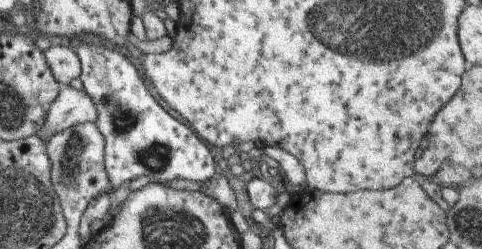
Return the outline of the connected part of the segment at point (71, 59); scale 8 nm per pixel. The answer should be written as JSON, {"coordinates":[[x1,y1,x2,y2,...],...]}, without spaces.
{"coordinates":[[53,45,43,53,52,77,59,85,68,86,70,81,79,78,80,62,72,49]]}

